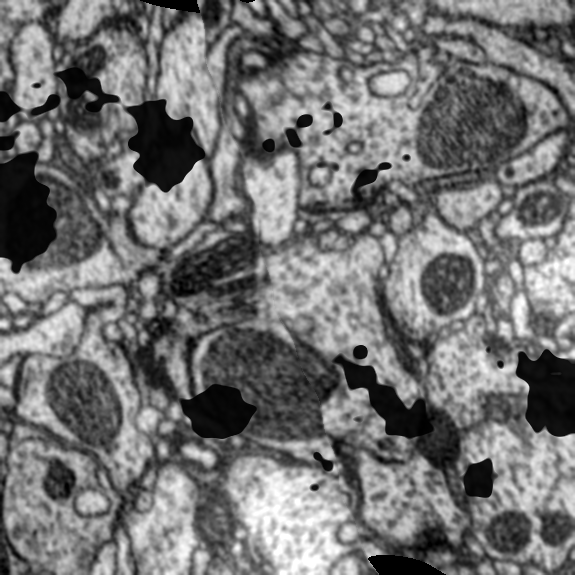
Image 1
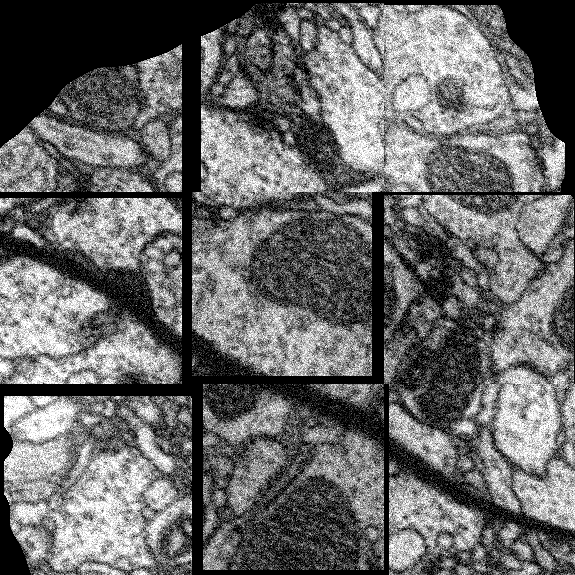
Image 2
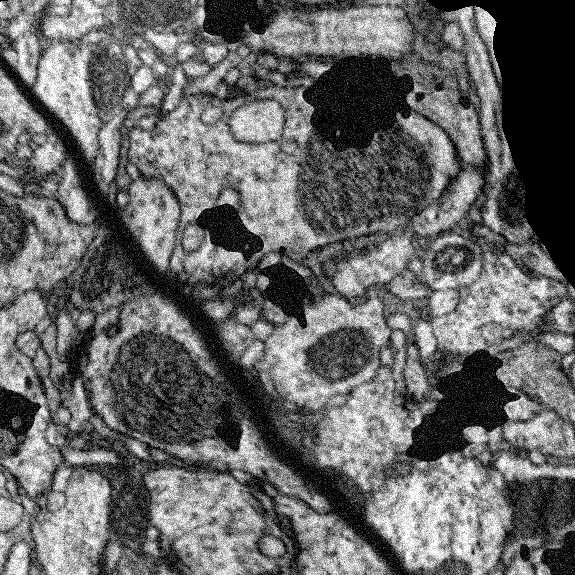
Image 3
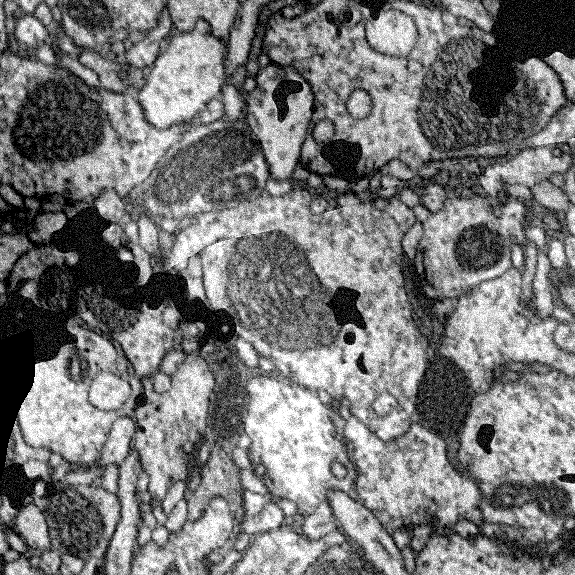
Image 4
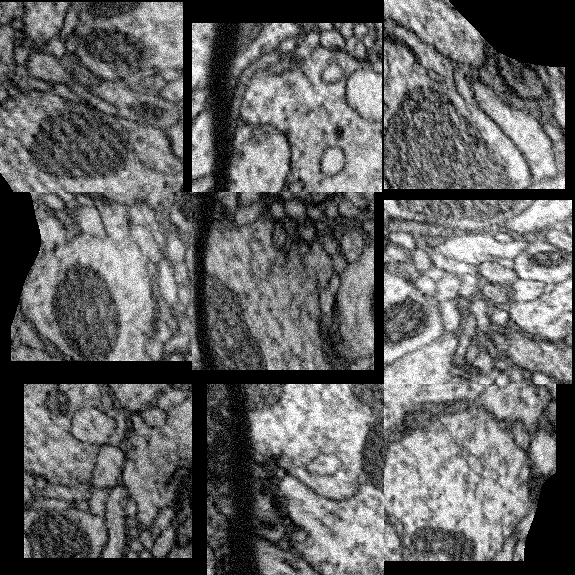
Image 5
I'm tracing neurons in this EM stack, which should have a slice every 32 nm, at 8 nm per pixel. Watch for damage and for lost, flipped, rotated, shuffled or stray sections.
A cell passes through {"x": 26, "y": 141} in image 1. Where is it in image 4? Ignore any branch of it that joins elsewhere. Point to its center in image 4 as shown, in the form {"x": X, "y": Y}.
{"x": 30, "y": 33}

